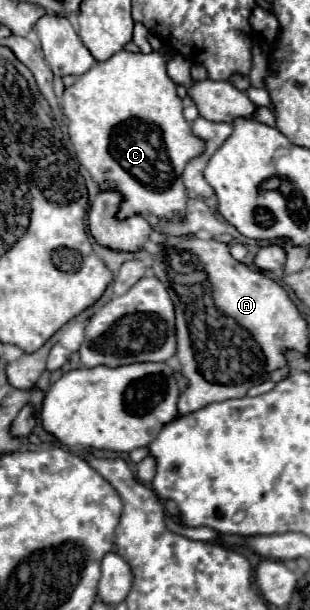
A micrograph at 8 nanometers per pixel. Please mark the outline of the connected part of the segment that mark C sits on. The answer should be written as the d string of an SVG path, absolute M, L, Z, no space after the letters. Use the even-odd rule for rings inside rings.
M119 50L115 56L111 56L111 60L99 62L95 68L91 68L83 76L79 76L75 80L75 84L71 84L69 88L65 88L65 92L63 92L63 108L65 108L65 114L69 118L69 136L71 136L71 144L73 144L75 152L77 152L77 158L89 170L89 174L93 176L93 180L99 184L99 188L115 188L115 190L121 192L123 202L121 202L119 218L127 218L131 214L153 214L153 216L159 216L159 218L163 218L163 216L165 218L171 218L175 214L185 216L187 188L183 186L181 174L183 174L185 164L191 158L195 158L195 156L199 156L203 152L203 142L193 136L187 120L183 118L183 102L181 102L181 98L175 92L175 82L167 76L165 64L167 64L167 56L161 54L161 52L157 52L157 50L153 50L151 54L135 54L135 52Z

